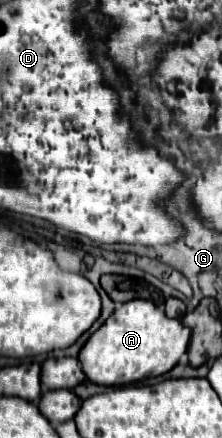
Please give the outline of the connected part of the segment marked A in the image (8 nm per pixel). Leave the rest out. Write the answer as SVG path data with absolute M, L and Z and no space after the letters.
M130 300L122 304L82 346L78 360L86 378L102 386L124 386L148 376L172 370L186 352L190 328L164 314L162 305L151 300Z

